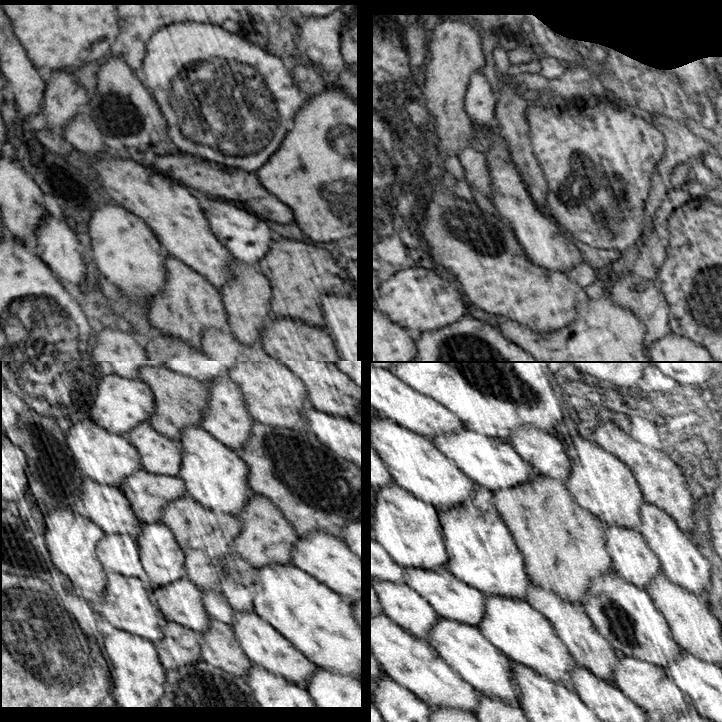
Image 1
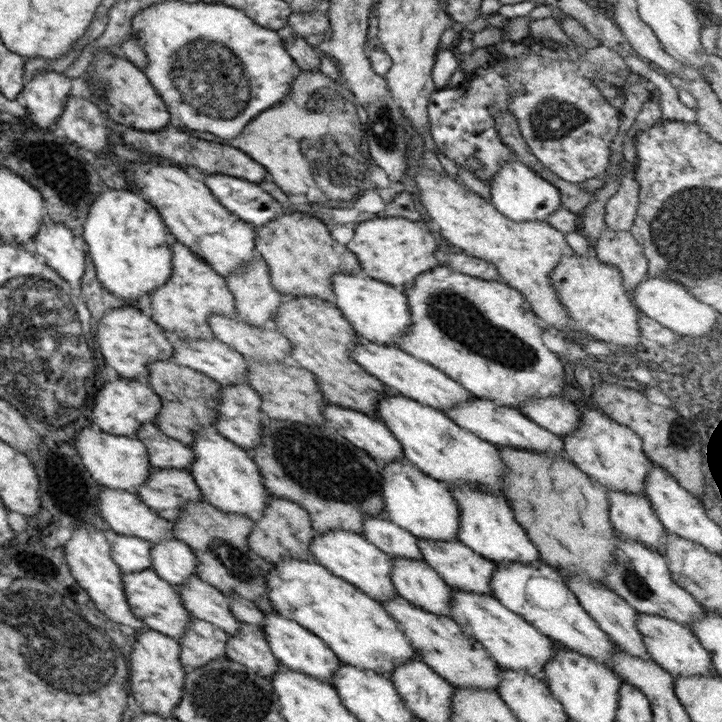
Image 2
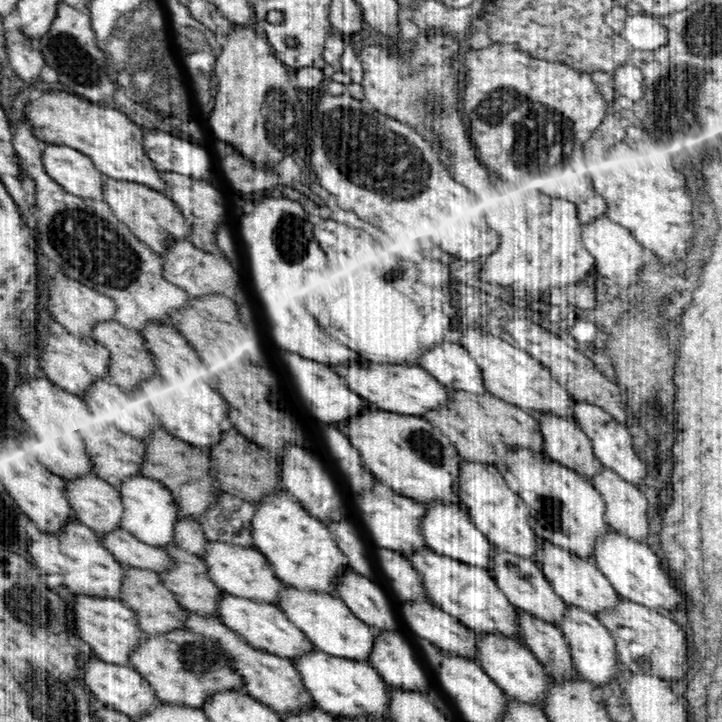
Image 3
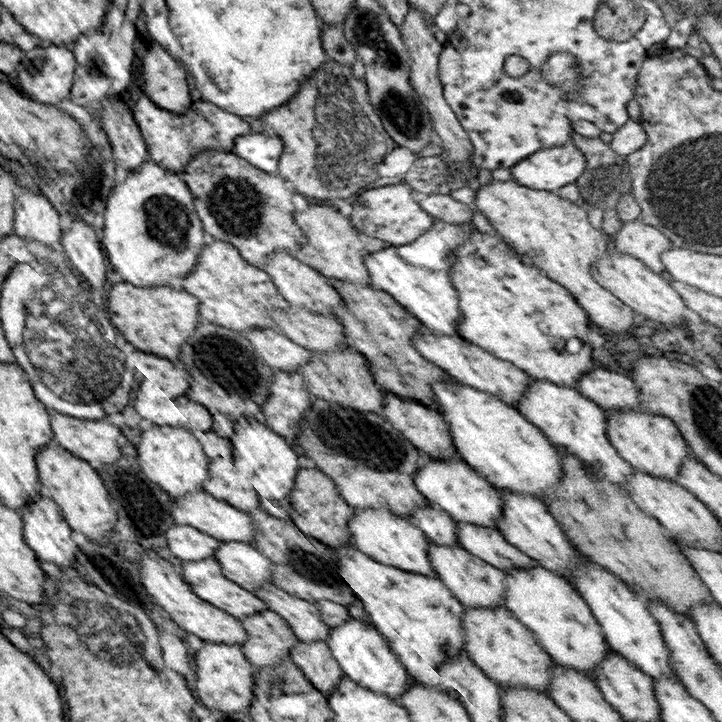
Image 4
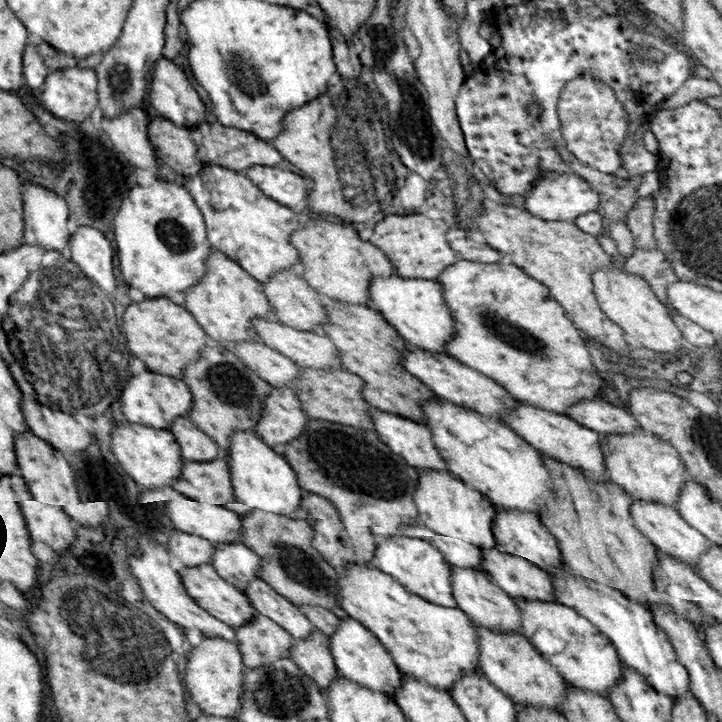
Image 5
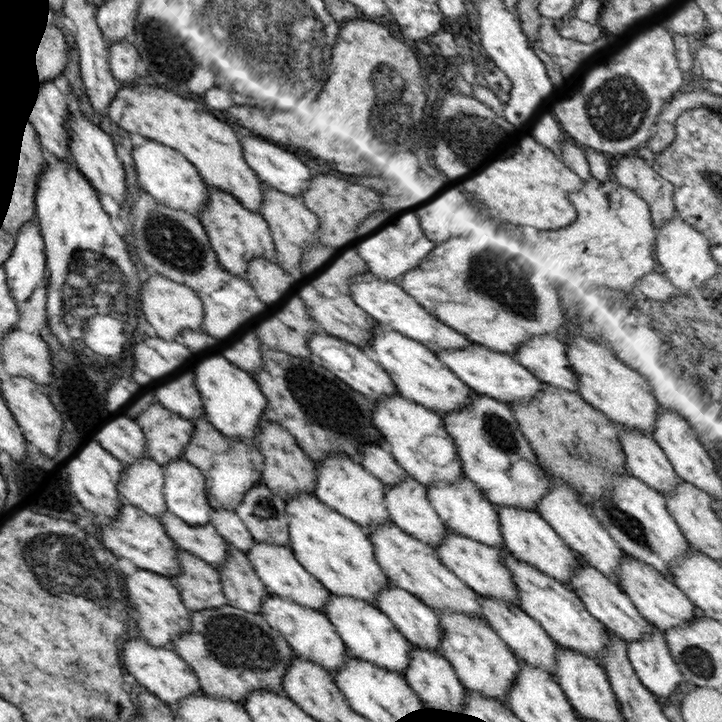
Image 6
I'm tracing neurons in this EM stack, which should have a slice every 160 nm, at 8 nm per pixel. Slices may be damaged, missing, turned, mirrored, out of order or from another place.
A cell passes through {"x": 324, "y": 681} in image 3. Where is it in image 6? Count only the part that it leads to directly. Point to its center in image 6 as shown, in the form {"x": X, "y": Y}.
{"x": 386, "y": 699}

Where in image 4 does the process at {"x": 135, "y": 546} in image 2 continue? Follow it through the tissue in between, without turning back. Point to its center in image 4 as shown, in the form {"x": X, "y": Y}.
{"x": 189, "y": 543}

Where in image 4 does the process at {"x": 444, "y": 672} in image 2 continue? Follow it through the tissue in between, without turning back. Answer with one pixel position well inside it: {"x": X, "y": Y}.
{"x": 510, "y": 654}

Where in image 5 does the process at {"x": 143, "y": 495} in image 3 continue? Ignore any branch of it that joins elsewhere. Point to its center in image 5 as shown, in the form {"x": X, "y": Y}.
{"x": 239, "y": 565}

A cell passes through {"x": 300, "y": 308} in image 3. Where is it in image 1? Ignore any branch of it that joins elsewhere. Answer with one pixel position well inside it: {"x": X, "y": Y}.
{"x": 392, "y": 398}

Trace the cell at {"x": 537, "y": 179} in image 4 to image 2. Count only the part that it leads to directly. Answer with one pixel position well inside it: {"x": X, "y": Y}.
{"x": 517, "y": 191}

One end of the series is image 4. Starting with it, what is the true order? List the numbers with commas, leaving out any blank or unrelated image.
4, 5, 2, 1, 6, 3

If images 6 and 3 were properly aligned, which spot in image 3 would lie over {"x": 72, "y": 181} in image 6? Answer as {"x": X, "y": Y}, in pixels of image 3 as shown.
{"x": 0, "y": 203}

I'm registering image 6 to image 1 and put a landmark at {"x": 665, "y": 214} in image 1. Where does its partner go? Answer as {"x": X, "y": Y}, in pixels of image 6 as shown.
{"x": 679, "y": 116}

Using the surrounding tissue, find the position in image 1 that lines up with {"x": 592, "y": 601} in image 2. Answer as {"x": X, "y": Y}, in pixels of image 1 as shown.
{"x": 598, "y": 658}

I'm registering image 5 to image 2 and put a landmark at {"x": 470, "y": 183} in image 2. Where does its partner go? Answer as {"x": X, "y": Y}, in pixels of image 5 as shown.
{"x": 491, "y": 170}

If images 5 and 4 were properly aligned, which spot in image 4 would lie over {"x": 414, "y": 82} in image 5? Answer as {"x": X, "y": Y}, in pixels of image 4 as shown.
{"x": 388, "y": 44}

